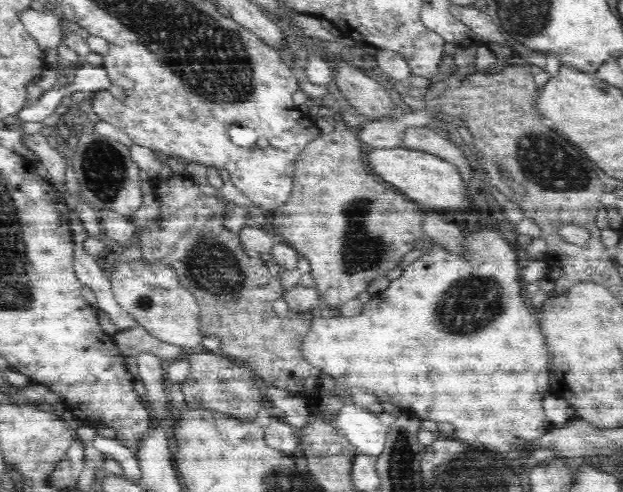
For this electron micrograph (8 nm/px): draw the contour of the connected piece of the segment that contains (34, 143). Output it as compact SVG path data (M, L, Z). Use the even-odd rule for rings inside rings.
M40 133L24 134L25 146L38 155L38 160L50 173L49 183L55 187L60 194L66 193L66 172L67 158L65 154L60 154L52 142L51 138L44 138Z

